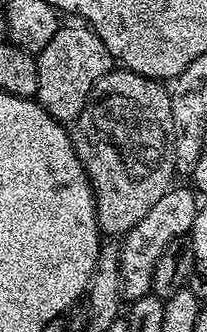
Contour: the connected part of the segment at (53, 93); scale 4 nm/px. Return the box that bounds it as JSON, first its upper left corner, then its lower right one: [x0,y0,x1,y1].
[36,25,116,125]

